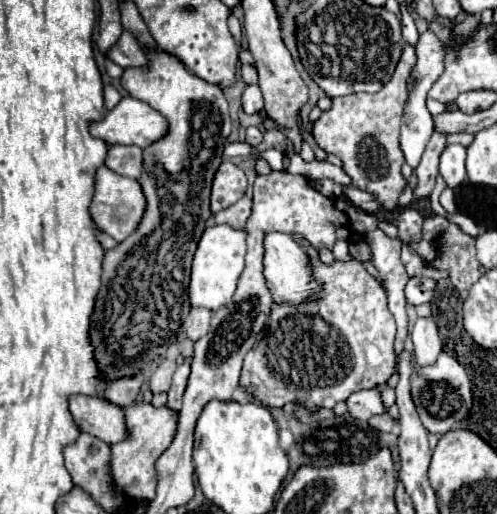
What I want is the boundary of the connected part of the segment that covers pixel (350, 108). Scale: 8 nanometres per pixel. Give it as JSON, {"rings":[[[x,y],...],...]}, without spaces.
{"rings":[[[403,44],[403,54],[397,62],[391,82],[387,82],[375,94],[349,94],[333,98],[333,108],[323,112],[313,126],[313,136],[325,152],[333,152],[343,162],[343,172],[351,178],[351,184],[359,190],[367,190],[381,204],[383,212],[395,210],[395,198],[403,188],[395,188],[395,176],[399,176],[405,162],[399,148],[399,126],[403,108],[407,102],[407,78],[415,64],[415,50],[411,44]]]}

